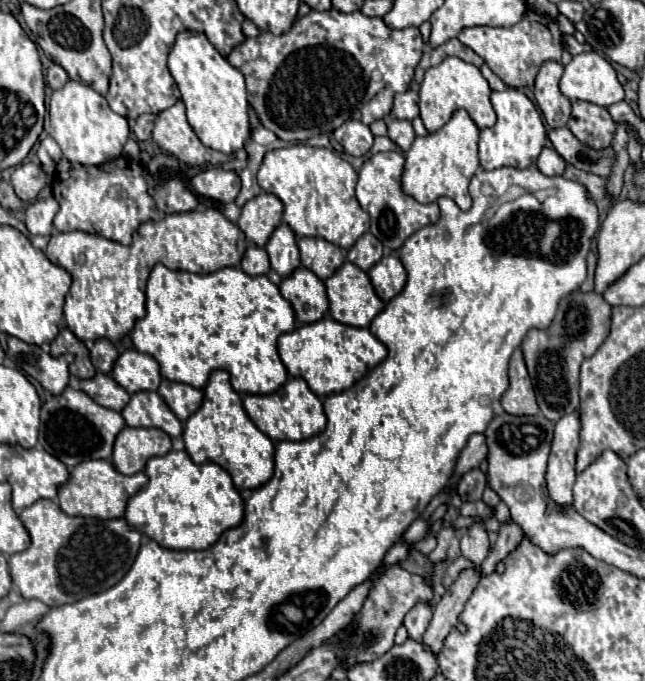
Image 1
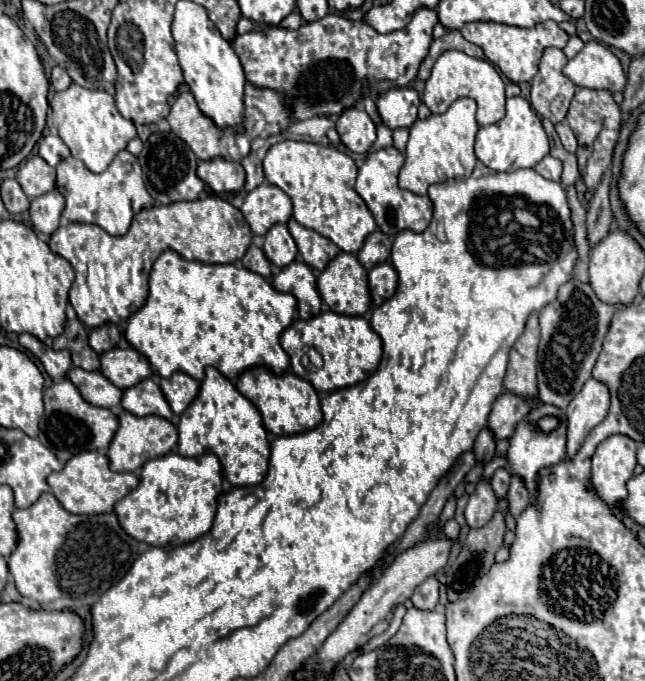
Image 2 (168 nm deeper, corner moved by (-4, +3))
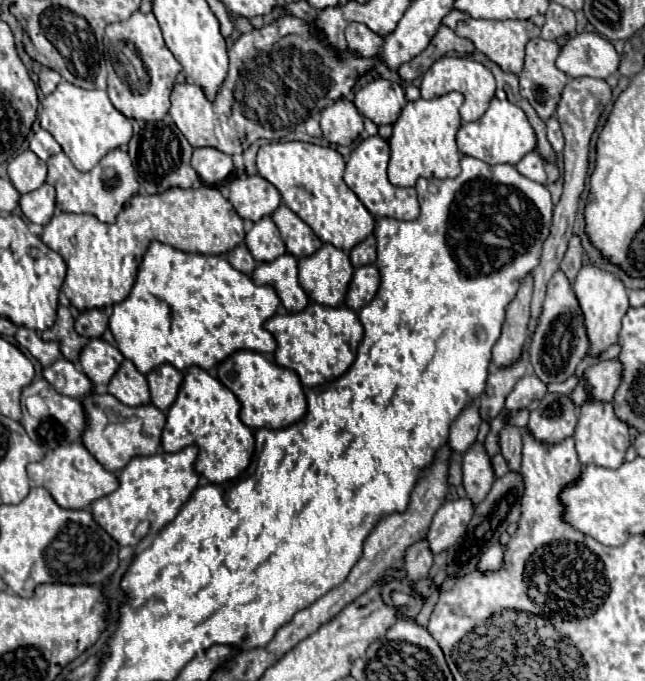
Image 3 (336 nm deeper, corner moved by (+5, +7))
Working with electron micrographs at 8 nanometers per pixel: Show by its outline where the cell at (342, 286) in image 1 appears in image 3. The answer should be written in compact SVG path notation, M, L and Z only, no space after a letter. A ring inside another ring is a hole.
M323 244L311 256L299 258L299 284L319 304L341 306L351 278L349 256L333 244Z

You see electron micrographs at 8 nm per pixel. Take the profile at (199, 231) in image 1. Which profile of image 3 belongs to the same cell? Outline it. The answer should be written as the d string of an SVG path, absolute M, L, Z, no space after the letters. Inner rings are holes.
M201 184L199 188L169 188L161 194L135 194L113 224L103 224L91 214L57 212L45 226L41 240L59 252L67 264L63 292L71 304L83 312L91 308L107 308L123 302L137 276L137 266L149 246L157 240L183 252L199 252L221 256L231 252L245 240L243 220L227 198L215 188Z

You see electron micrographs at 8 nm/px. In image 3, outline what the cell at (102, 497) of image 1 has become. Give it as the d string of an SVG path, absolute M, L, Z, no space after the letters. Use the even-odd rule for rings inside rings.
M81 442L67 444L63 448L53 448L53 450L45 452L43 460L27 466L27 474L35 486L43 486L45 490L49 490L49 494L55 498L55 502L61 508L71 508L71 510L89 508L89 504L93 500L111 494L119 486L117 476L113 472L105 470L95 460L95 456L91 456L91 452L87 452L87 448Z

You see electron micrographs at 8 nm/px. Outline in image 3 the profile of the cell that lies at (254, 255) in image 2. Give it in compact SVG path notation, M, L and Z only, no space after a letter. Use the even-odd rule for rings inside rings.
M245 244L237 246L235 250L231 250L231 252L227 254L227 260L229 260L229 264L231 264L235 270L239 270L239 272L243 272L243 274L251 274L251 272L255 270L255 260L253 260L253 256L251 256L251 252L247 250Z

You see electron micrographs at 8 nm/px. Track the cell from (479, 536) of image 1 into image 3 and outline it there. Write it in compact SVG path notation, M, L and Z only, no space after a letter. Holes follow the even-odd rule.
M475 442L463 454L463 488L467 496L479 504L485 500L491 484L495 480L495 472L491 468L491 458L481 442Z

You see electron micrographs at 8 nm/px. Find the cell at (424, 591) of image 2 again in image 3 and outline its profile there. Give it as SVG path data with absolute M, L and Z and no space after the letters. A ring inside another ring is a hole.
M425 538L411 544L411 548L407 548L407 552L405 552L405 570L407 570L409 582L417 582L421 578L427 578L431 564L433 564L433 552L431 552Z

